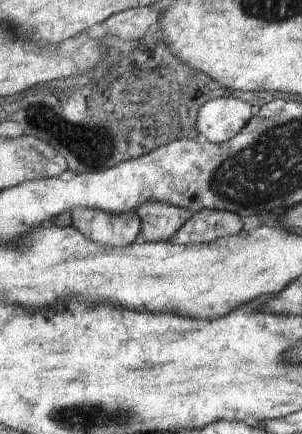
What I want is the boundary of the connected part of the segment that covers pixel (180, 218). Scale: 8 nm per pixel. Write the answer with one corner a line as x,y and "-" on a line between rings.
142,202
136,210
141,218
140,239
168,241
191,218
192,212
165,202

